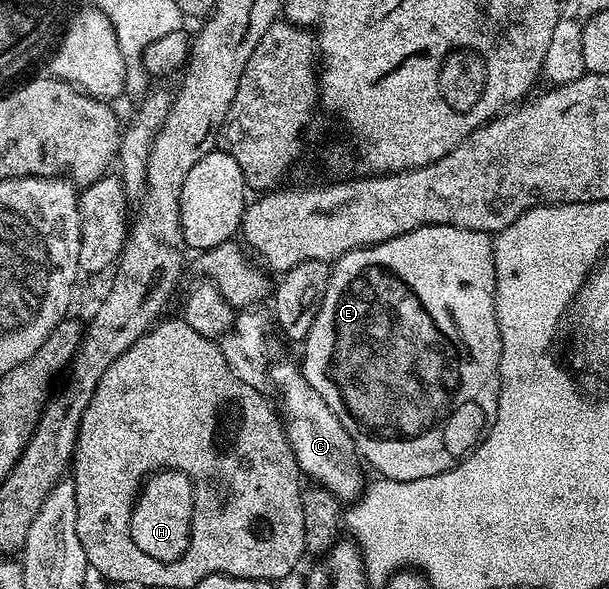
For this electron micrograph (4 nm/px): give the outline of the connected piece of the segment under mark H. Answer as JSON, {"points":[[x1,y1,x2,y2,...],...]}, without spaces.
{"points":[[159,469,151,473,139,489,130,515,130,533,136,546,157,561,178,560,190,544,194,501,194,485,182,471]]}

